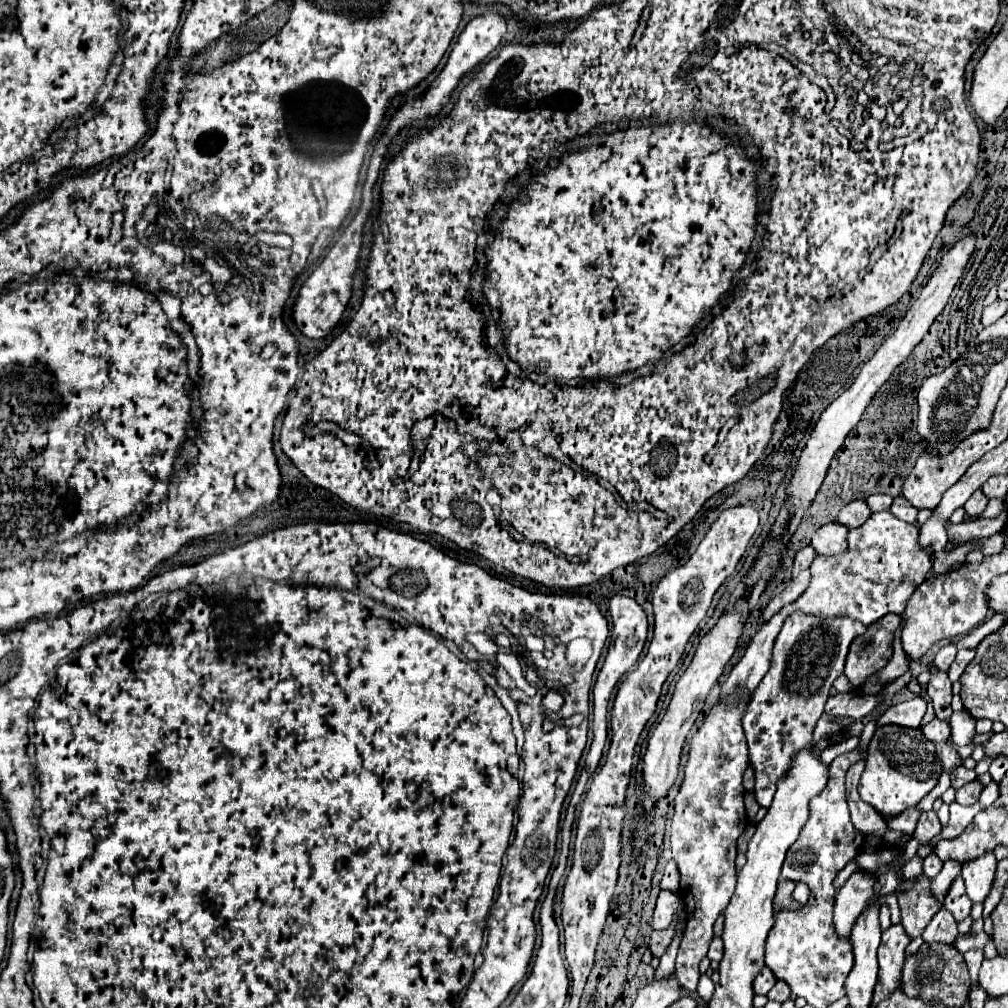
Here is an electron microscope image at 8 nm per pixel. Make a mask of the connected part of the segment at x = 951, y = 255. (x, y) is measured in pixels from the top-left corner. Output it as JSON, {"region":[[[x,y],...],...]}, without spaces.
{"region":[[[968,236],[968,238],[960,240],[960,242],[956,242],[956,244],[944,254],[940,266],[936,268],[936,272],[932,274],[932,278],[930,278],[928,284],[924,286],[924,290],[922,290],[922,294],[918,296],[918,300],[914,302],[914,306],[908,310],[908,314],[906,314],[904,320],[900,322],[898,330],[896,330],[892,336],[888,336],[888,338],[884,340],[884,344],[876,350],[876,354],[864,364],[864,368],[862,368],[862,372],[858,374],[858,378],[854,380],[854,384],[852,384],[846,392],[842,392],[842,394],[820,414],[820,418],[818,418],[818,422],[816,422],[816,426],[814,426],[814,430],[812,430],[812,434],[810,434],[810,438],[808,438],[808,442],[806,442],[802,454],[800,454],[800,458],[798,458],[798,464],[796,464],[796,468],[792,470],[790,482],[788,482],[788,486],[786,486],[784,508],[788,510],[790,524],[792,524],[794,518],[800,518],[800,516],[806,512],[806,508],[812,504],[812,500],[814,500],[814,496],[816,496],[816,492],[818,492],[818,488],[820,488],[824,476],[826,476],[826,470],[828,470],[828,466],[830,466],[830,460],[834,458],[836,450],[844,444],[844,438],[848,436],[848,432],[860,422],[860,418],[862,418],[866,406],[870,404],[872,396],[874,396],[874,394],[880,390],[880,386],[890,378],[890,374],[894,372],[894,368],[896,368],[898,364],[902,364],[902,362],[910,356],[912,348],[924,338],[924,334],[928,332],[928,328],[930,328],[930,324],[934,322],[934,318],[944,310],[944,306],[946,306],[946,302],[948,302],[948,298],[950,298],[950,294],[952,294],[956,282],[960,280],[960,276],[962,276],[962,272],[964,272],[964,266],[968,264],[968,258],[970,258],[972,250],[974,250],[974,238]]]}

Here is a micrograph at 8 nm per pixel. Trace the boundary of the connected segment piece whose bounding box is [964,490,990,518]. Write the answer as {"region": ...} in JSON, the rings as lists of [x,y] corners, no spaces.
{"region":[[[978,490],[978,492],[974,492],[974,494],[970,496],[970,500],[964,504],[964,510],[966,510],[972,518],[976,518],[978,514],[982,514],[982,512],[984,512],[984,508],[986,508],[988,500],[990,500],[990,498],[986,498],[986,494]]]}

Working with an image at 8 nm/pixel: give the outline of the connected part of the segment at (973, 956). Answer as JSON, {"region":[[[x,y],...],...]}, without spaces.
{"region":[[[968,950],[964,954],[964,960],[966,960],[970,976],[972,976],[972,988],[976,988],[978,986],[978,968],[980,968],[980,964],[984,960],[984,954],[982,954],[982,950]]]}

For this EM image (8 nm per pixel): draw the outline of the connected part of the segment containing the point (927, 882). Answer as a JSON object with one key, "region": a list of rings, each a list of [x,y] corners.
{"region":[[[926,874],[914,878],[914,886],[910,890],[898,890],[898,906],[900,906],[900,920],[906,928],[906,934],[912,938],[920,936],[932,916],[942,908],[938,898],[932,892],[932,880]]]}

